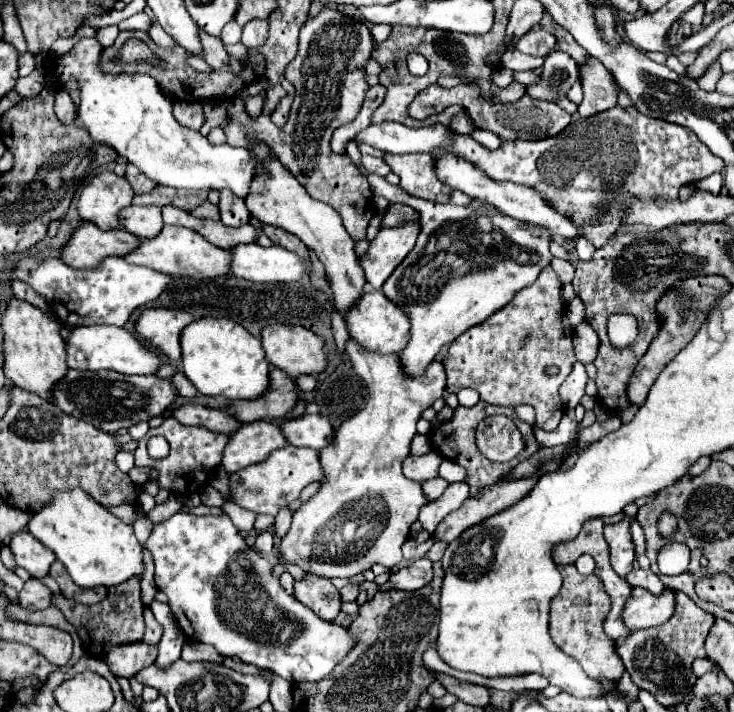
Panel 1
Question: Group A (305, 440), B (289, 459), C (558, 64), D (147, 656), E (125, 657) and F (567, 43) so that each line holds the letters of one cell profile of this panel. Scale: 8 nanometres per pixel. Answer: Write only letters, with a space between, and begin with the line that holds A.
A
B
C
D E
F

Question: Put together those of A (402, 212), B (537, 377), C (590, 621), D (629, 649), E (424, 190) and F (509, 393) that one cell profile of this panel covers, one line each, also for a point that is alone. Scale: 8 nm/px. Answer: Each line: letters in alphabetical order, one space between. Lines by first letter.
A
B F
C
D
E

